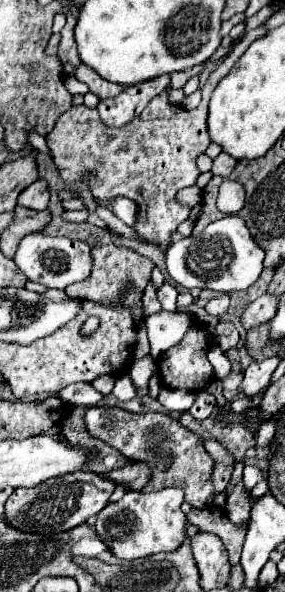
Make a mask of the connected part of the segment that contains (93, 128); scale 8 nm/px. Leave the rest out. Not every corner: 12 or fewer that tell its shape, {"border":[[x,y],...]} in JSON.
{"border":[[250,30],[198,108],[168,94],[122,128],[72,106],[46,136],[67,184],[136,202],[134,232],[166,252],[208,148],[208,100]]}

